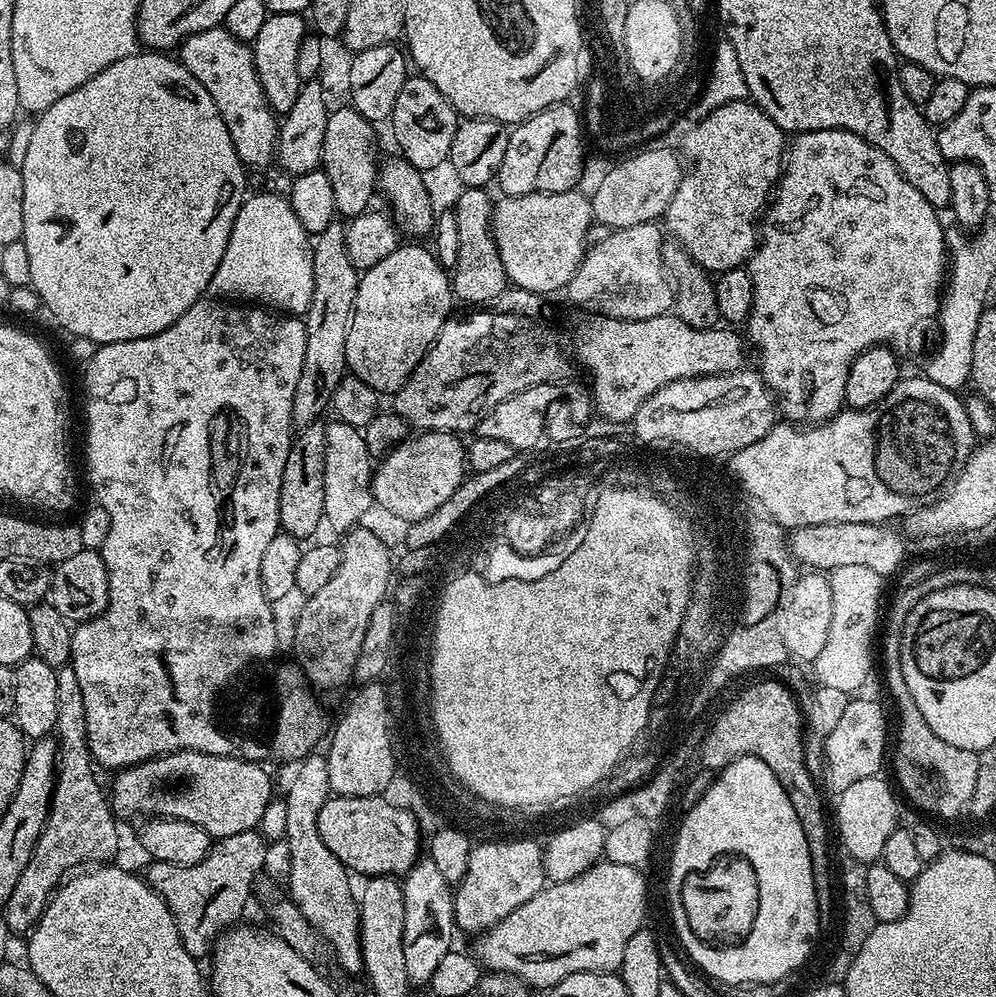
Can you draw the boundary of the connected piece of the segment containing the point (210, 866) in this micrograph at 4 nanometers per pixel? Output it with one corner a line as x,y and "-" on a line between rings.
253,830
219,837
208,849
208,855
197,864
171,864
161,860
149,863
146,873
148,885
166,902
180,931
184,949
191,956
207,957
216,943
216,937
243,917
240,915
248,899
253,899
254,885
265,871
267,847
269,845
264,837

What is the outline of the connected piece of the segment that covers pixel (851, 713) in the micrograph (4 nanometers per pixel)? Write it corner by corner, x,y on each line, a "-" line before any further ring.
849,699
846,710
842,713
842,718
838,718
838,722
834,722
834,730
830,730
828,736
823,737
824,743
824,780
828,783
828,788
832,794
838,794
848,787
854,786
854,782
862,782
862,778
870,778
871,776
881,775
882,769
885,767
886,756
884,760
884,747
890,744
890,720
884,717
884,708
876,700
856,700

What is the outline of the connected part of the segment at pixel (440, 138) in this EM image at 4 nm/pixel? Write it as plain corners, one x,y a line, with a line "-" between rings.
409,75
407,82
398,93
398,102
394,102
394,110
390,117
392,136
396,139
399,155
410,162
422,174
428,174
431,168
448,164
450,142
454,142
454,134
458,123
458,114
446,102
446,98
425,76

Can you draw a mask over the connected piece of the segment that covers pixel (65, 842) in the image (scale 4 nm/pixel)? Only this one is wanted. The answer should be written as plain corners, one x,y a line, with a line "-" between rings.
71,666
56,669
56,677
58,718
54,736
58,741
58,755
52,801
48,803
48,817
40,837
36,839
30,862
26,862
26,870
22,870
18,886
14,886
10,898
2,906
3,911
8,911
3,913
2,918
12,934
31,932
36,921
44,913
53,892
69,873
81,866
111,861
108,859
120,848
120,832
116,829
117,817
110,807
105,789
104,792
100,789
100,784
92,773
94,761
92,752
88,749
86,701
82,699
82,686

